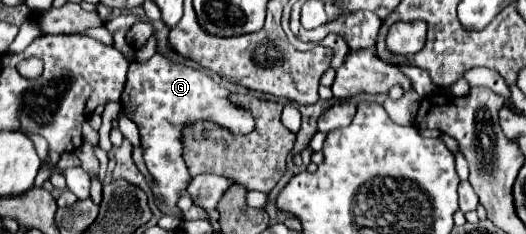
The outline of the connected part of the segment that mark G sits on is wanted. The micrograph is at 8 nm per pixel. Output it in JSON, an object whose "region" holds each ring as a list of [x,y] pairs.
{"region":[[[153,55],[149,61],[145,63],[131,63],[129,71],[127,71],[127,83],[125,83],[125,91],[121,95],[121,103],[125,105],[127,115],[133,119],[133,109],[135,109],[135,123],[139,125],[139,133],[141,133],[141,147],[143,147],[143,159],[145,165],[149,169],[149,173],[153,175],[153,179],[157,181],[153,187],[153,195],[155,195],[155,205],[159,207],[161,213],[165,215],[175,215],[173,209],[177,207],[179,201],[179,193],[185,191],[191,175],[183,163],[181,157],[181,129],[187,123],[195,123],[195,121],[215,121],[217,125],[227,127],[233,133],[249,133],[253,129],[253,117],[249,111],[233,107],[227,103],[227,95],[229,91],[223,89],[221,85],[217,85],[205,71],[201,69],[193,69],[187,65],[177,65],[167,61],[163,55]]]}

